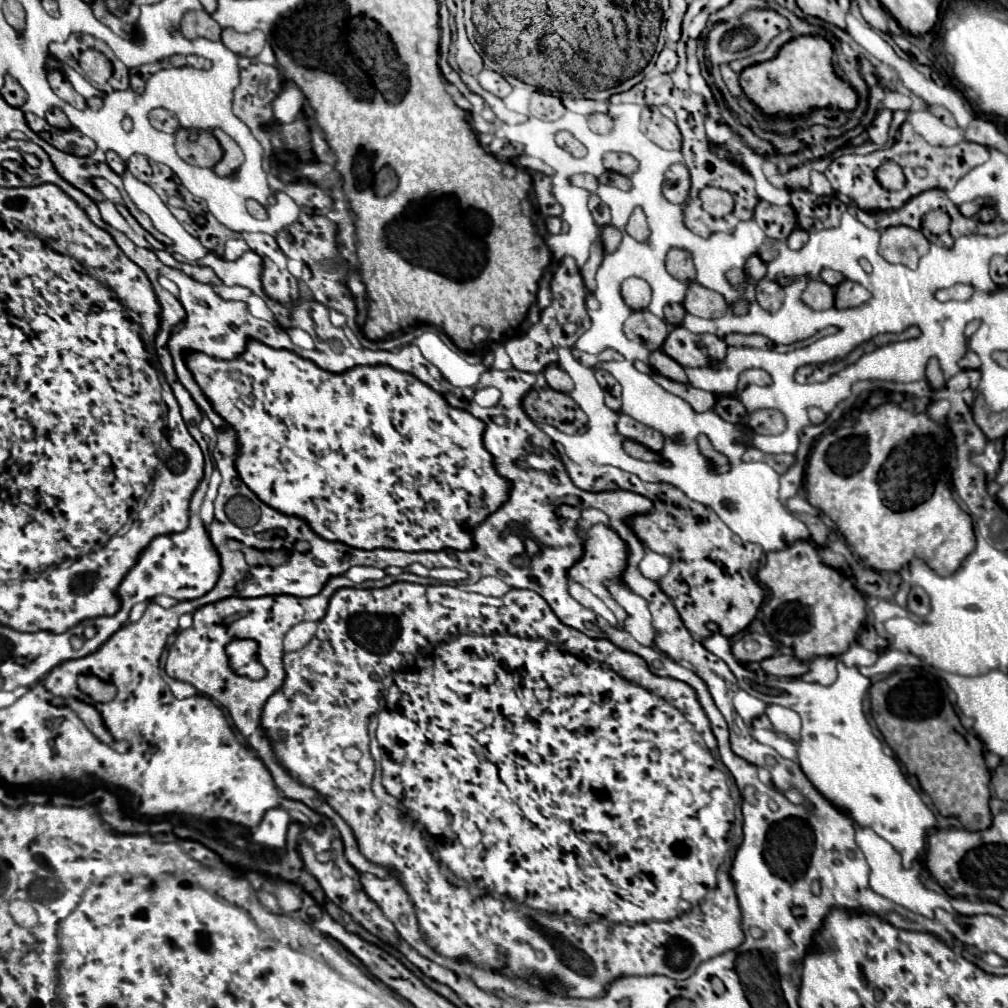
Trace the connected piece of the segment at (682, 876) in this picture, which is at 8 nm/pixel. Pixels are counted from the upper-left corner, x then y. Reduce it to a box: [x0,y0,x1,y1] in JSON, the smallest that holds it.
[261,582,743,998]

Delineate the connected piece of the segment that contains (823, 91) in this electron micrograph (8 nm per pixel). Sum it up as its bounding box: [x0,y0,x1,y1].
[739,36,857,116]

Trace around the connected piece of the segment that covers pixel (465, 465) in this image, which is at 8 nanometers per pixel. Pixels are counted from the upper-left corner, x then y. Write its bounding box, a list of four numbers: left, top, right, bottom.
[187,340,507,552]

